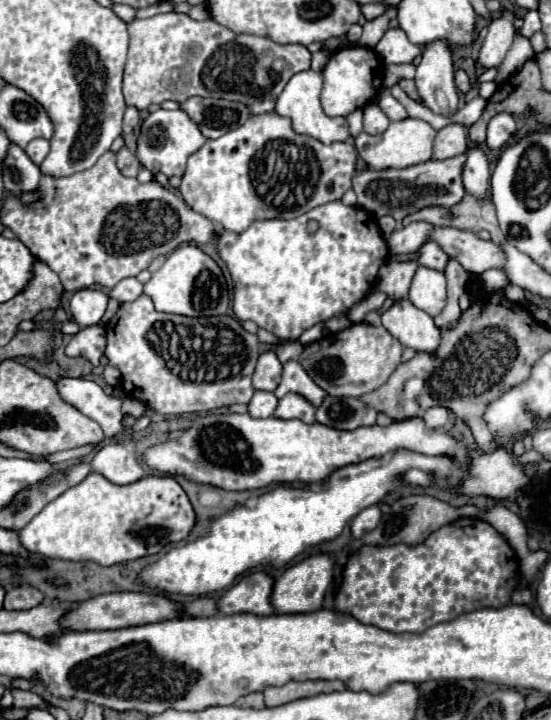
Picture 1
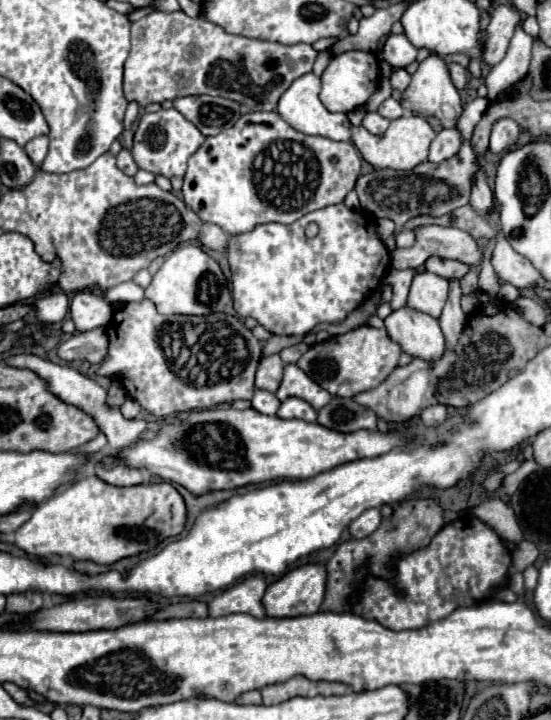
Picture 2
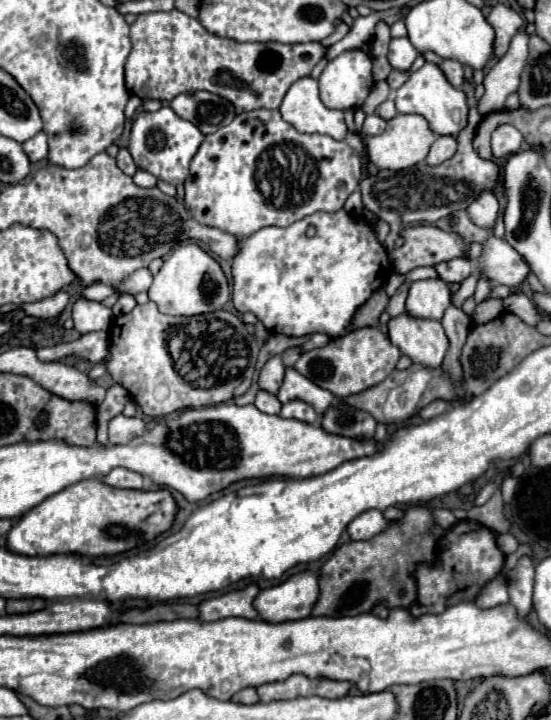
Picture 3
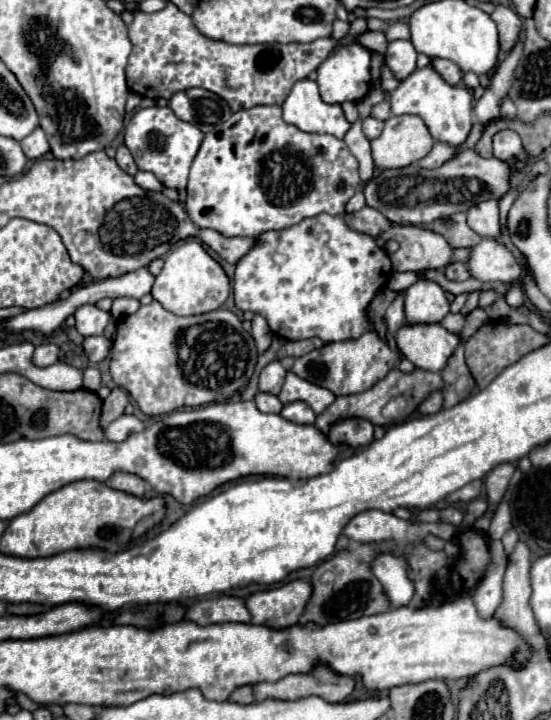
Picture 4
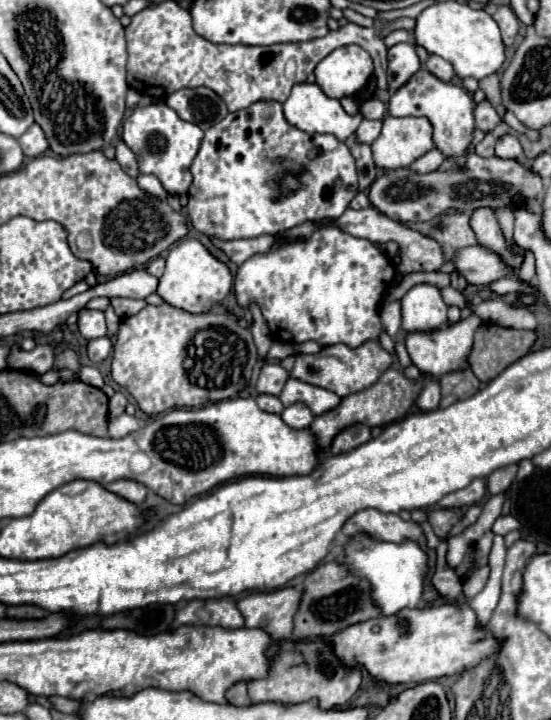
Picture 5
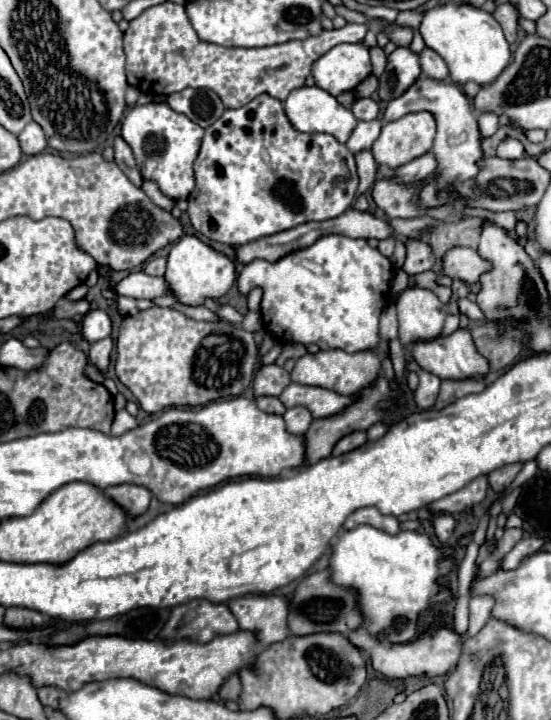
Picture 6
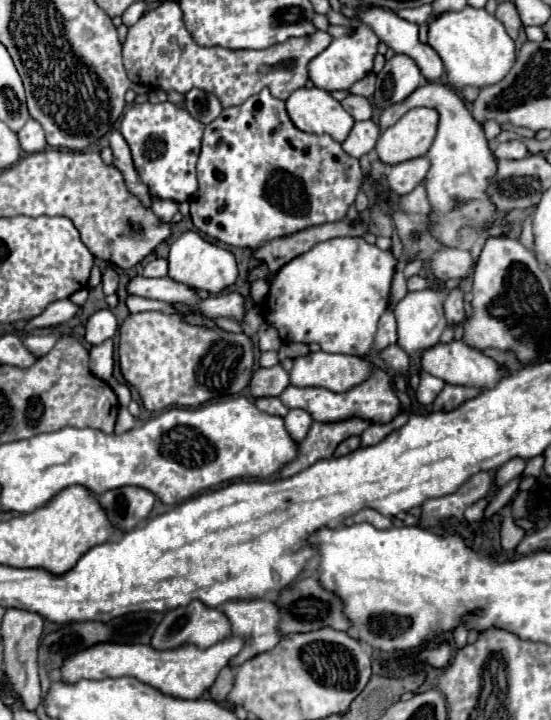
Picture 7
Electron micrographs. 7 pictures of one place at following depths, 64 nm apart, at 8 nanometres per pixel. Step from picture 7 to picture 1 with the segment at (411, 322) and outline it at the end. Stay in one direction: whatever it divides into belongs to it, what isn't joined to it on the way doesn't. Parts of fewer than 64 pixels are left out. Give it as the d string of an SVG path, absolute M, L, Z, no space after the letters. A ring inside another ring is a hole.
M418 266L410 284L408 300L430 316L438 316L446 304L446 276L432 268Z

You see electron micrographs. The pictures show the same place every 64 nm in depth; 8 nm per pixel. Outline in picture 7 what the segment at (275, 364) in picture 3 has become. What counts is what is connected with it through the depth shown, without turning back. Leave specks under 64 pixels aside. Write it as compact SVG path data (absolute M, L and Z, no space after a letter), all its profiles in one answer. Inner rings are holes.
M276 364L272 368L258 368L250 382L250 392L254 398L262 396L280 396L282 390L290 384L288 372Z

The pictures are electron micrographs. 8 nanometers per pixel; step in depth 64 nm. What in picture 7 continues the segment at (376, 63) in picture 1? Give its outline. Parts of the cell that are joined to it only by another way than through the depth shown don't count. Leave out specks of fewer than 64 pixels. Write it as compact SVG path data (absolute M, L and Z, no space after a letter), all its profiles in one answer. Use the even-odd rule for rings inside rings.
M358 24L356 34L348 34L348 26L330 26L328 32L332 34L332 44L318 54L310 64L308 64L308 72L310 72L310 80L314 82L314 86L328 90L328 92L336 92L336 90L348 90L352 84L356 84L358 80L362 80L368 72L372 72L372 62L374 62L374 54L378 52L378 36L372 32L372 28L368 28L366 24Z

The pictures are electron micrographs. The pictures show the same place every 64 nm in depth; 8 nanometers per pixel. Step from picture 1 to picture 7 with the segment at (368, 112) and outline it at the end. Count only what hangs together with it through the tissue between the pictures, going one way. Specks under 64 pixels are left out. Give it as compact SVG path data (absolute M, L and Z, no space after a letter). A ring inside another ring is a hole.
M366 120L366 122L356 122L352 132L348 134L348 138L342 142L342 148L354 156L354 158L360 158L364 154L368 154L374 146L376 146L376 140L380 136L380 128L376 122L372 120Z

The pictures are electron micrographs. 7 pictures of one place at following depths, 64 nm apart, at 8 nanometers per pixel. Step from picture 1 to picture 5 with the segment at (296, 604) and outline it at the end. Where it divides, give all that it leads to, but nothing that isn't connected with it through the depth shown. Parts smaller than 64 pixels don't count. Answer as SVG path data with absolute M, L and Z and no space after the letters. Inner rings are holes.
M280 588L274 592L254 592L238 600L238 608L246 618L246 628L264 628L272 638L284 640L292 634L292 616L300 604L298 588Z

